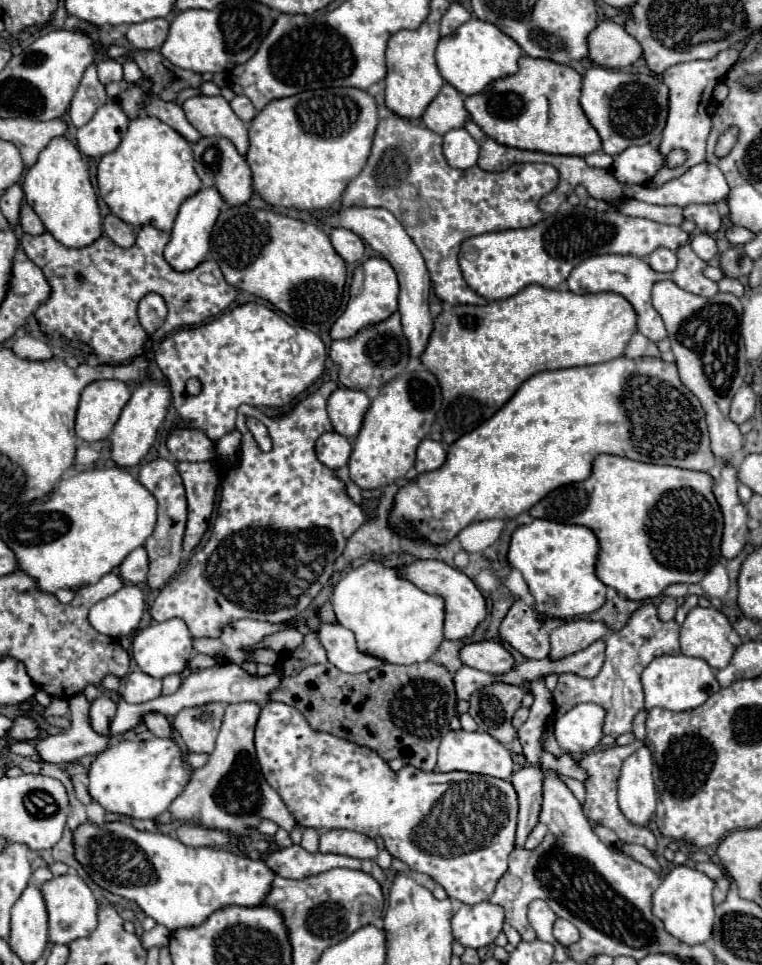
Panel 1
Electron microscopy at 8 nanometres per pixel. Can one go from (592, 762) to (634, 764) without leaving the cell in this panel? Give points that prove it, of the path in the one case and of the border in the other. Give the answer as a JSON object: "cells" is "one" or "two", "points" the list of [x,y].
{"cells":"two","points":[[644,744],[632,755],[629,755],[623,763],[618,780],[618,804],[623,815],[631,823],[641,827],[651,825]]}

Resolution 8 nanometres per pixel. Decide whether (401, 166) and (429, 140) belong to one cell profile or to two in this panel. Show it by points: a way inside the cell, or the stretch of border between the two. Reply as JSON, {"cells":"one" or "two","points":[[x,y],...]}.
{"cells":"one","points":[[410,154]]}

